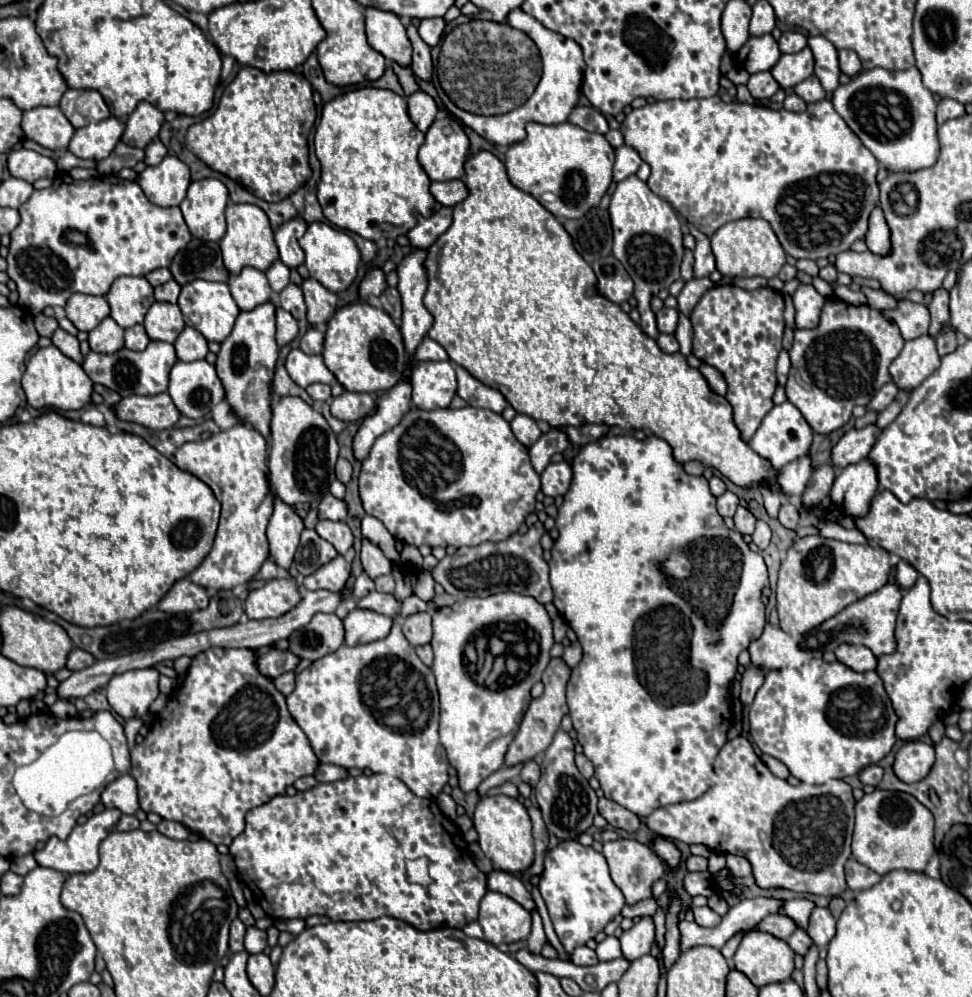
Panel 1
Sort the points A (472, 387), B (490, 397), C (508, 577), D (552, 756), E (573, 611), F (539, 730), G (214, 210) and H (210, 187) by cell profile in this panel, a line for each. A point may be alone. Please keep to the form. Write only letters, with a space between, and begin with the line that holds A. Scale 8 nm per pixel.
A B
C
D
E
F
G H

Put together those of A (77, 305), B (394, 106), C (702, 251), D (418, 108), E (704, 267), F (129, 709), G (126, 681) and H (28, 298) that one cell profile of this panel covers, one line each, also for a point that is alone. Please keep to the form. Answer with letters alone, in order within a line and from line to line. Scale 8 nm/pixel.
A
B
C E
D
F G
H

